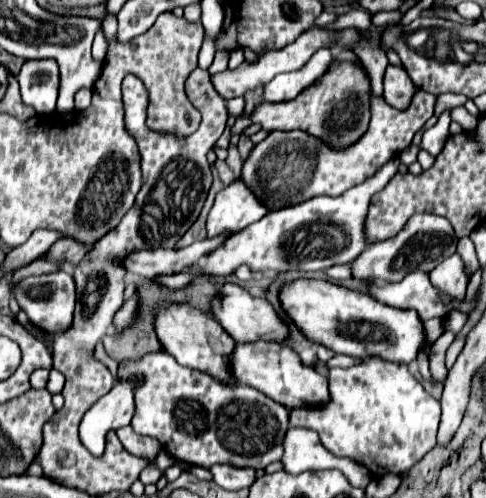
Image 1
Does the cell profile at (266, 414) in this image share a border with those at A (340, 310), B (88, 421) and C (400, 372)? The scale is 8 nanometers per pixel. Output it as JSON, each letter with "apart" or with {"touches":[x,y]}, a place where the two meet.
{"A":"apart","B":{"touches":[133,394]},"C":{"touches":[288,418]}}

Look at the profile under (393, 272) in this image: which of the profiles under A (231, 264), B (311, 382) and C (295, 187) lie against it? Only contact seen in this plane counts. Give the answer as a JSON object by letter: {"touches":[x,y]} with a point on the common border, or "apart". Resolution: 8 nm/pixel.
{"A":{"touches":[361,254]},"B":"apart","C":"apart"}

